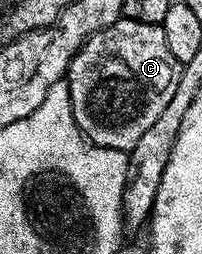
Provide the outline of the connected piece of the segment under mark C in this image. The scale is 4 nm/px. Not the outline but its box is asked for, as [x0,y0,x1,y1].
[67,18,182,152]

